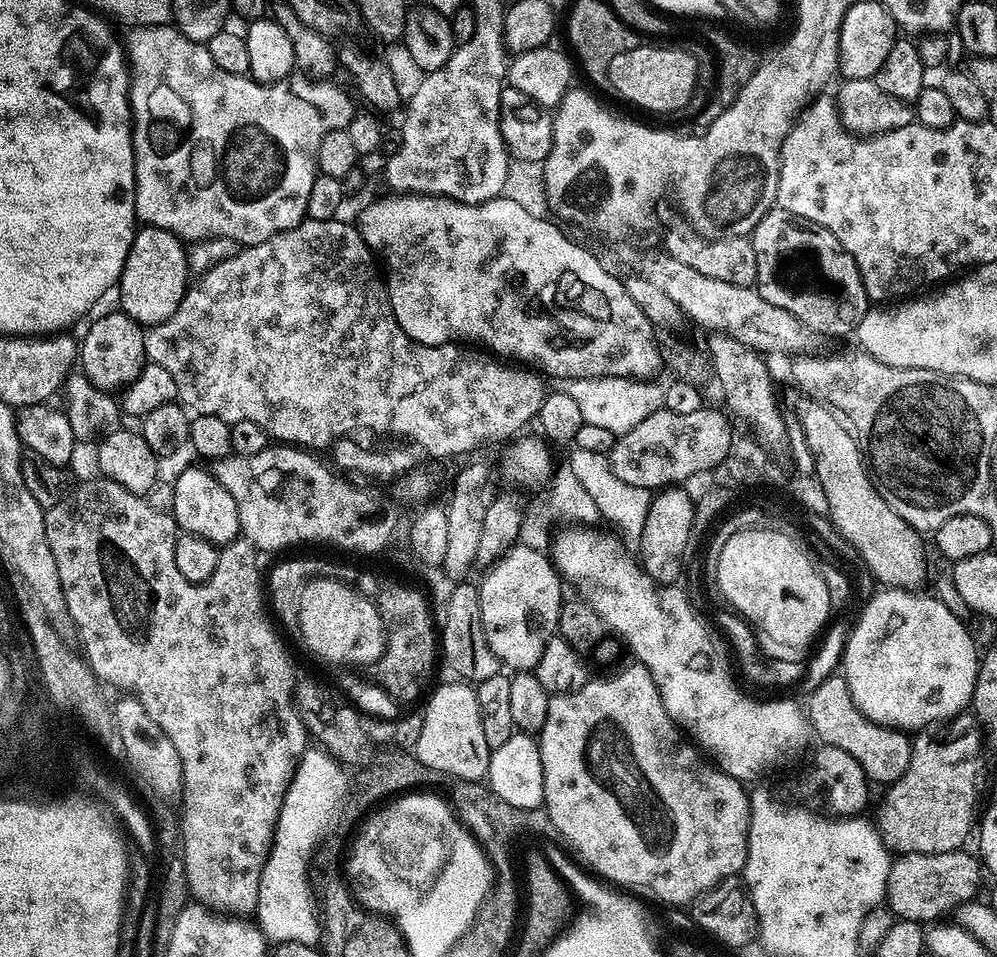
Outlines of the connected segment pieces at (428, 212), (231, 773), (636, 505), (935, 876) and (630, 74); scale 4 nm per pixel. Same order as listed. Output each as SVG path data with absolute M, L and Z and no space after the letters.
M419 194L393 197L390 200L376 200L373 204L366 205L360 212L358 227L366 246L373 254L378 254L382 261L388 285L388 301L394 310L394 318L398 326L402 326L402 330L406 330L406 334L414 342L426 346L438 346L449 342L467 342L472 346L483 346L497 357L511 358L548 378L586 379L588 376L625 376L642 380L656 376L655 372L659 370L660 364L662 366L662 352L656 349L652 334L654 326L646 318L646 314L638 310L634 298L626 294L623 279L619 275L616 277L614 273L607 272L603 262L594 253L580 244L575 244L562 229L551 224L551 219L535 217L503 195L484 204L458 204L444 197Z
M95 478L96 480L88 480L81 488L76 488L72 492L72 496L69 498L63 498L57 502L54 507L47 509L44 513L44 521L46 522L46 542L50 548L50 554L54 556L54 566L58 568L58 582L62 588L62 594L64 595L66 606L68 607L68 618L71 627L76 628L76 632L80 635L79 647L82 649L82 655L85 660L88 661L88 665L94 670L101 682L105 685L111 686L113 684L116 688L124 688L125 693L134 694L137 699L140 700L142 706L146 708L150 717L165 731L166 737L170 738L174 747L178 750L178 755L182 762L182 778L183 778L183 791L182 801L184 805L180 808L180 844L182 849L182 874L184 870L184 876L188 879L188 888L192 891L191 899L193 901L207 904L210 908L220 911L224 914L235 914L237 917L244 918L249 914L255 913L256 903L258 902L258 882L260 881L260 874L262 872L262 866L266 858L268 857L268 851L272 848L272 835L276 829L276 819L280 816L280 806L284 801L284 794L288 789L288 783L291 780L291 776L296 771L296 764L300 761L301 756L304 755L306 749L310 744L310 737L308 734L308 728L304 725L303 715L298 707L297 697L292 697L292 691L297 691L298 680L296 684L296 668L292 665L292 656L288 653L286 645L280 641L280 636L276 633L277 625L274 623L273 617L270 615L269 609L266 607L266 584L262 579L262 572L260 576L260 560L258 550L249 542L243 538L237 538L231 540L226 545L220 548L220 557L218 558L218 566L214 566L214 574L210 574L210 578L206 578L206 582L201 584L195 584L190 582L186 578L182 578L181 572L178 570L178 566L174 566L174 533L177 531L176 520L172 517L171 511L165 510L164 512L160 508L155 508L154 505L148 501L148 498L134 494L130 490L126 490L126 486L118 486L118 482L113 480L105 480L103 478Z
M573 447L570 451L572 452L566 460L566 466L572 470L575 478L590 496L591 507L620 532L620 538L626 548L624 550L630 554L637 553L640 548L642 529L654 495L653 491L646 487L634 487L622 483L610 470L605 455L598 455L577 447Z
M966 850L946 854L922 855L917 852L903 853L892 863L887 878L886 906L897 919L930 924L975 899L980 888L981 863Z
M637 46L634 50L626 50L626 54L617 54L610 61L608 71L608 88L616 91L624 100L629 100L636 108L645 108L648 112L674 112L680 114L690 96L695 94L696 60L691 51L680 48L644 48Z

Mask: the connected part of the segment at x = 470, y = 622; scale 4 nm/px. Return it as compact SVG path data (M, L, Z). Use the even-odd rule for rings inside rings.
M456 582L448 592L448 601L444 604L444 621L438 624L438 648L442 660L448 663L453 677L479 686L495 681L496 675L502 672L499 658L490 650L490 642L486 642L486 634L482 626L482 610L480 609L480 590L475 583Z

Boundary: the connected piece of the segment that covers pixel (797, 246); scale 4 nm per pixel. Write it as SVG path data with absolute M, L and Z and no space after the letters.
M773 206L750 239L756 263L754 287L766 302L794 314L817 337L851 337L855 333L870 301L854 258L830 230Z

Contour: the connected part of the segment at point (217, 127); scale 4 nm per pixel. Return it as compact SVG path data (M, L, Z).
M172 26L159 28L133 27L126 36L126 55L134 75L130 80L130 99L132 101L132 141L134 142L134 158L136 159L136 219L149 228L165 228L185 242L209 242L215 236L232 238L241 246L266 242L266 238L274 238L274 234L290 230L298 226L307 217L306 201L310 198L310 186L314 186L318 169L316 155L322 146L322 140L334 130L345 130L348 124L358 115L358 109L352 105L348 92L339 88L332 78L313 78L303 74L293 74L273 84L260 84L251 76L235 76L226 74L210 58L207 44L199 44L188 40Z

